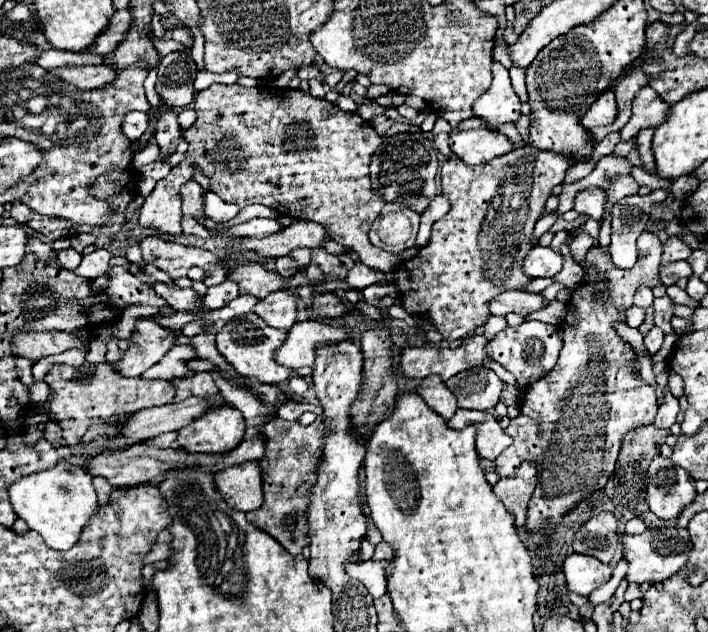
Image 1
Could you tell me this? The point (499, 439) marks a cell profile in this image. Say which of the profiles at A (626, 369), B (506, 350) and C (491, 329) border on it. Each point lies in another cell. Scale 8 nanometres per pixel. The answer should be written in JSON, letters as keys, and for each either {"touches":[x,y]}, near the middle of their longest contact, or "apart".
{"A":{"touches":[507,446]},"B":"apart","C":"apart"}

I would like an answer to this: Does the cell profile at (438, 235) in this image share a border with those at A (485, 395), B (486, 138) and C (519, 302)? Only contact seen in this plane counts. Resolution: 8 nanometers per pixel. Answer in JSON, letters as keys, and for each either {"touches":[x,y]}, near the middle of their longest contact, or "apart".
{"A":"apart","B":{"touches":[481,162]},"C":{"touches":[499,295]}}

